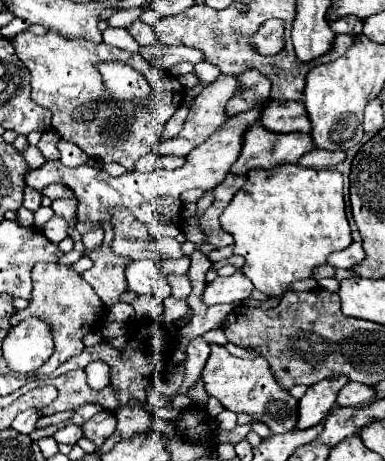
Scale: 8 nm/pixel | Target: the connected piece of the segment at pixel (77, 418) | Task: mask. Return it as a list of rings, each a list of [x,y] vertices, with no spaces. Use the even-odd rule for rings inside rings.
[[[85,404],[85,406],[77,408],[77,410],[71,414],[69,422],[73,422],[73,424],[83,424],[83,422],[87,422],[93,414],[97,414],[97,412],[101,412],[101,410],[103,410],[103,408],[101,408],[99,404]]]

